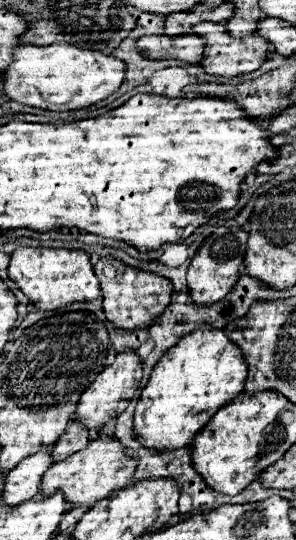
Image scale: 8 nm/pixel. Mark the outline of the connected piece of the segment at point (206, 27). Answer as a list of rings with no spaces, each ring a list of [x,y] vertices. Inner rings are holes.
[[[204,22],[204,24],[196,26],[196,28],[194,28],[194,32],[196,32],[198,36],[226,36],[226,34],[222,34],[220,26],[222,26],[222,24],[212,24],[212,22]]]

